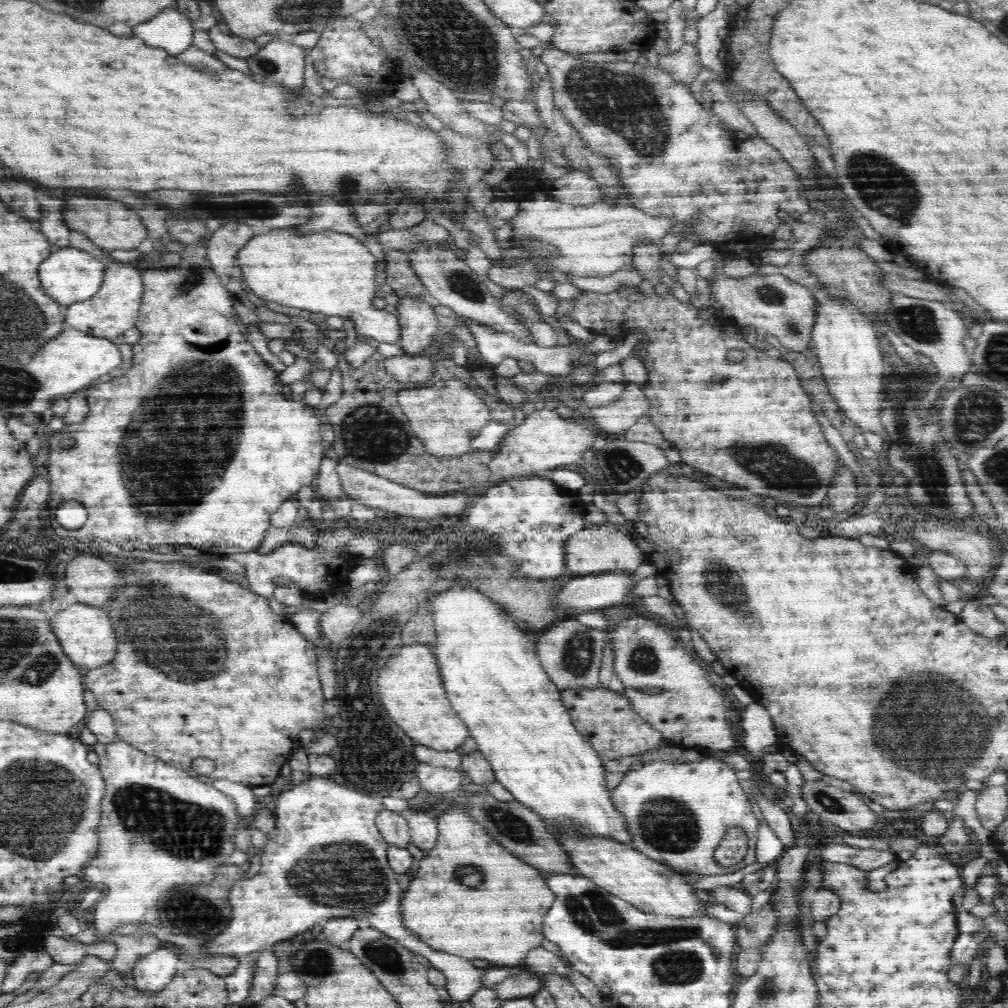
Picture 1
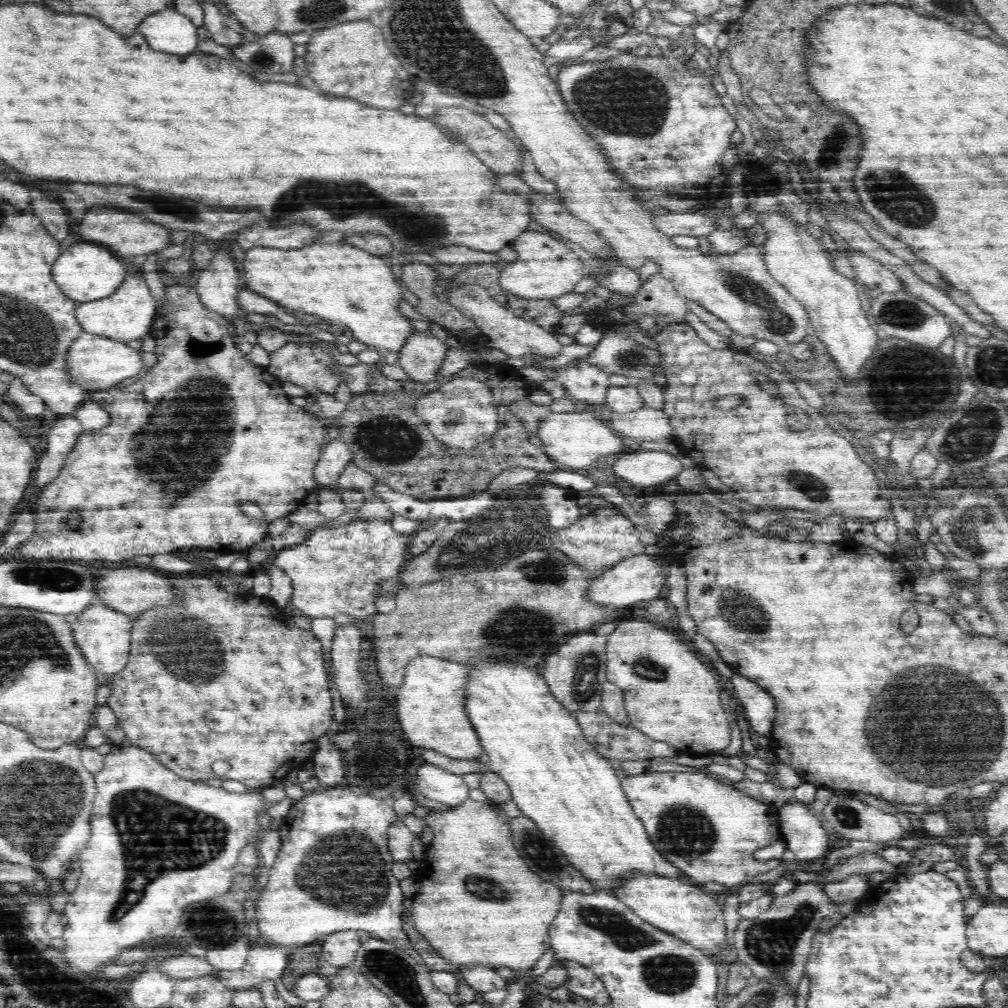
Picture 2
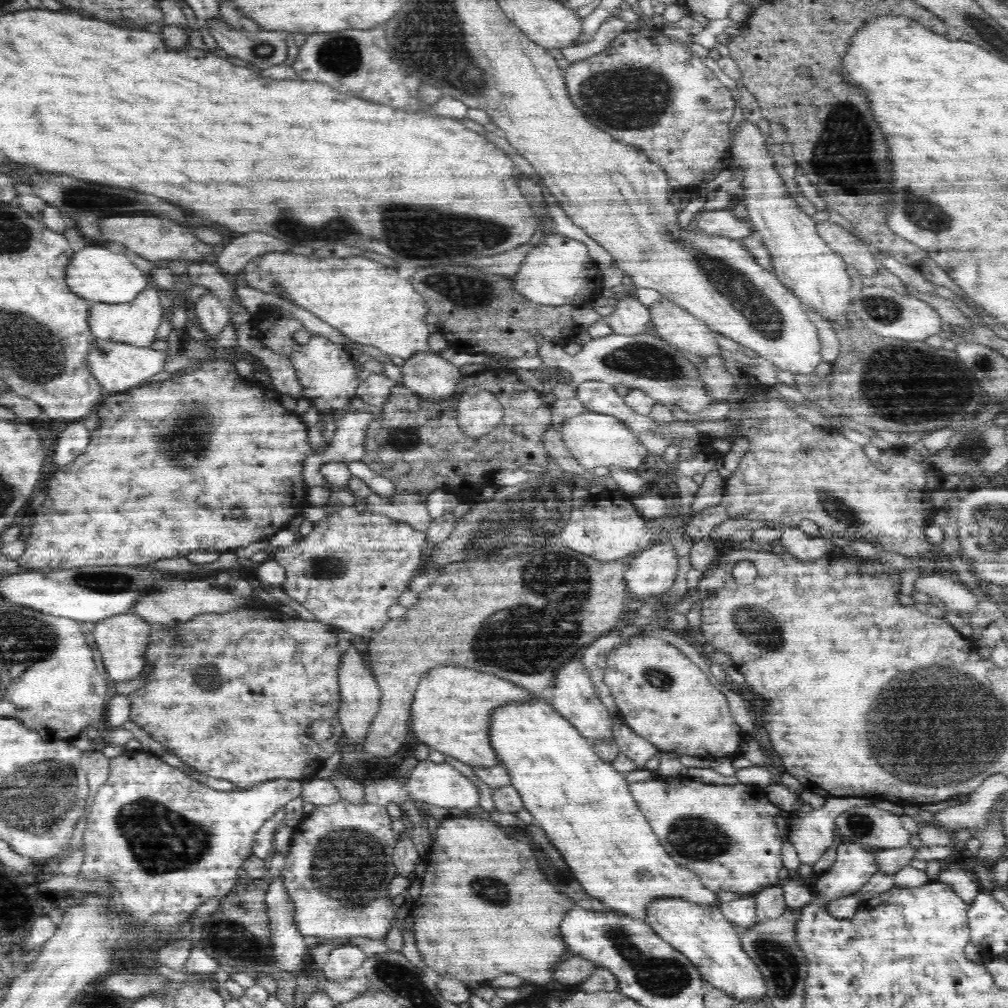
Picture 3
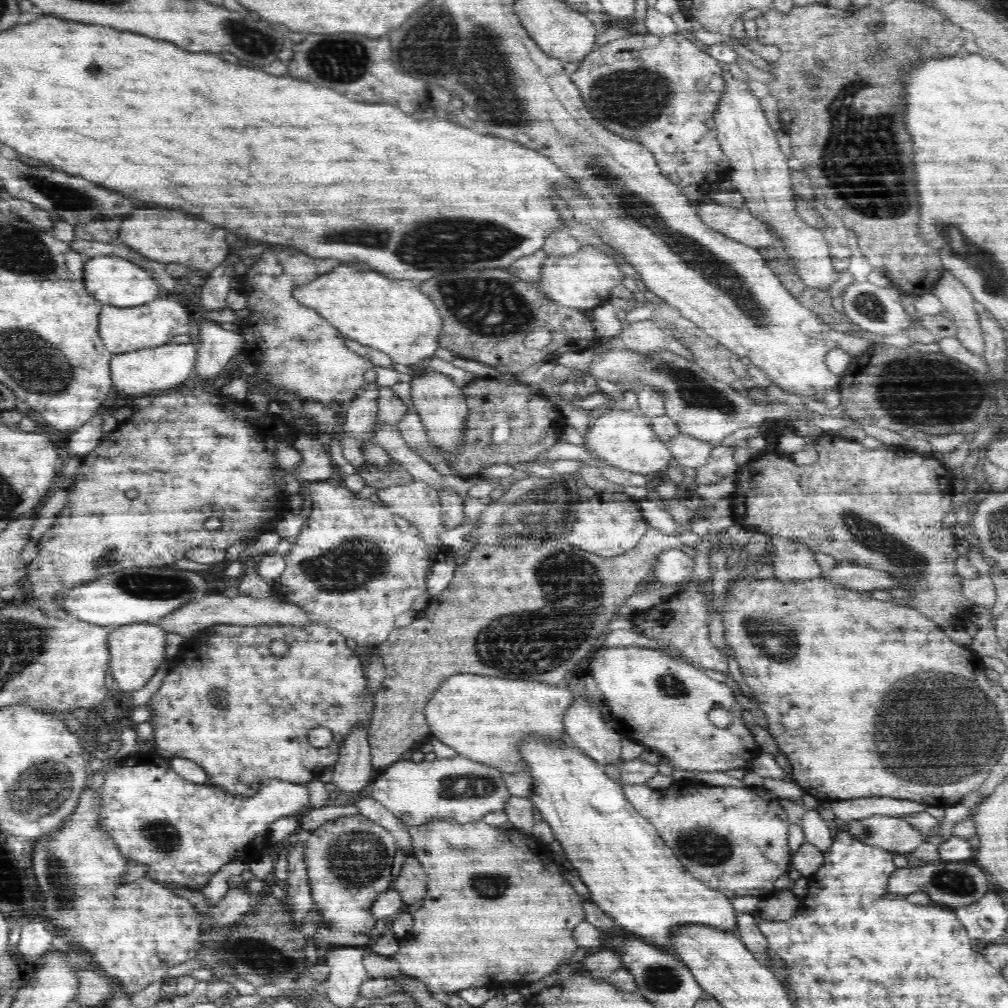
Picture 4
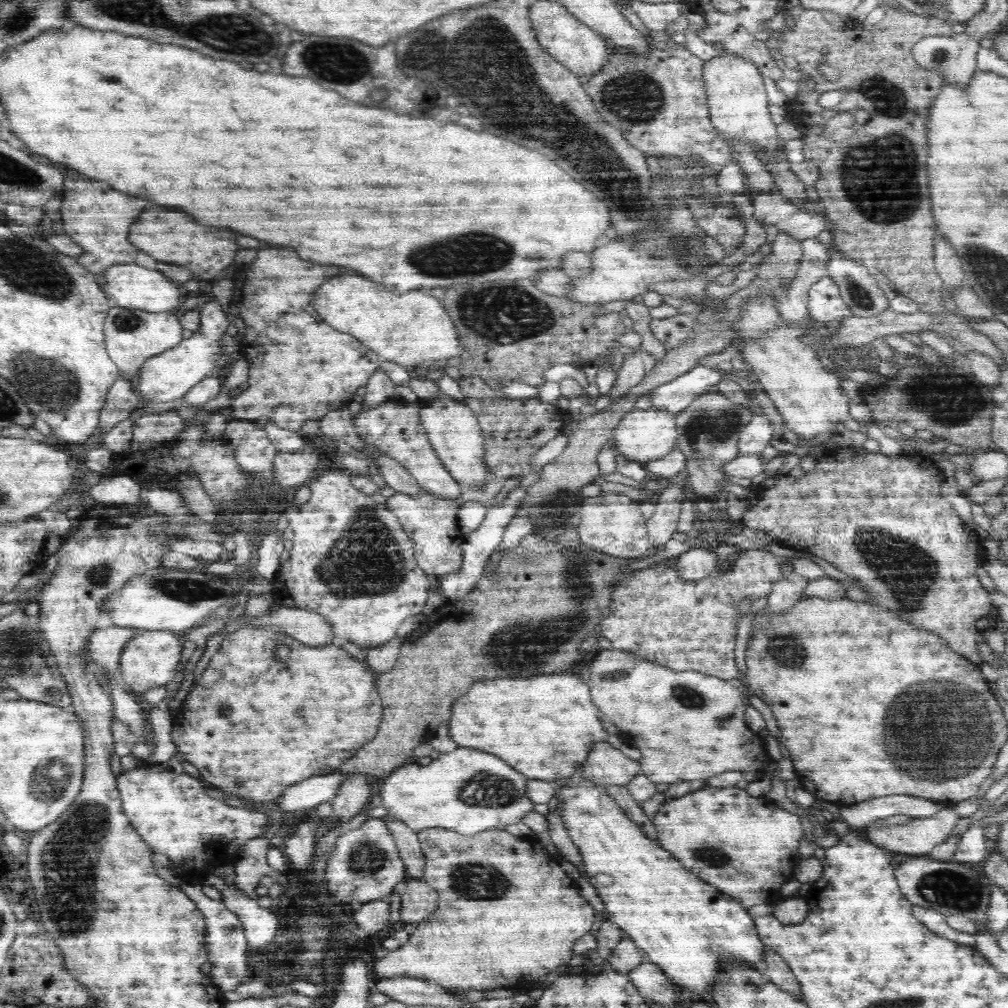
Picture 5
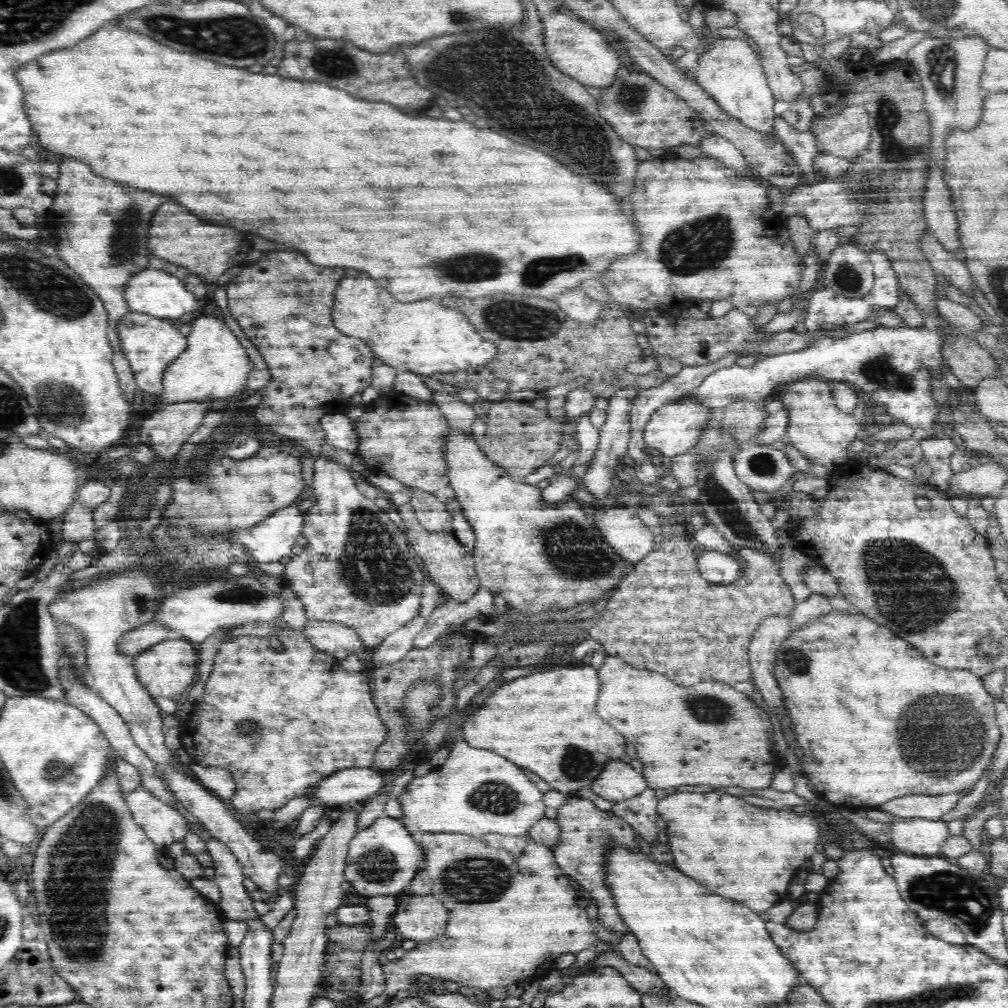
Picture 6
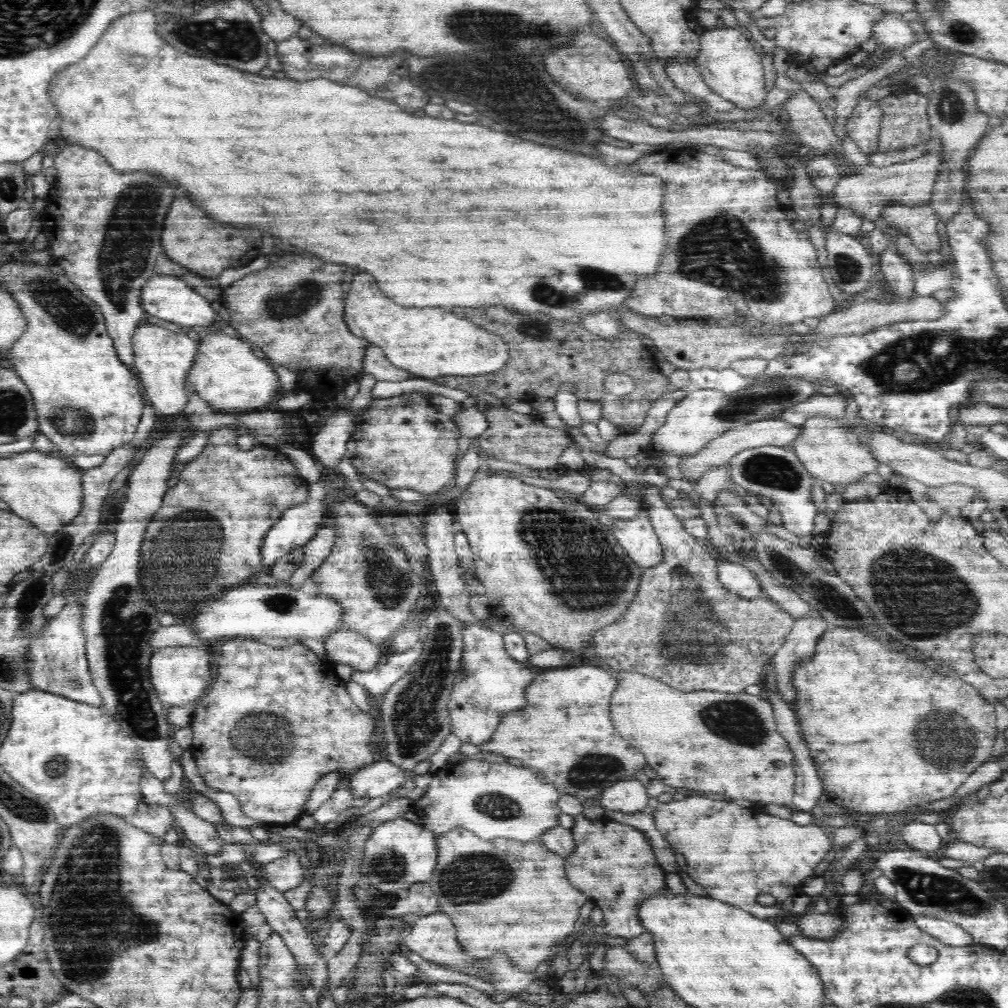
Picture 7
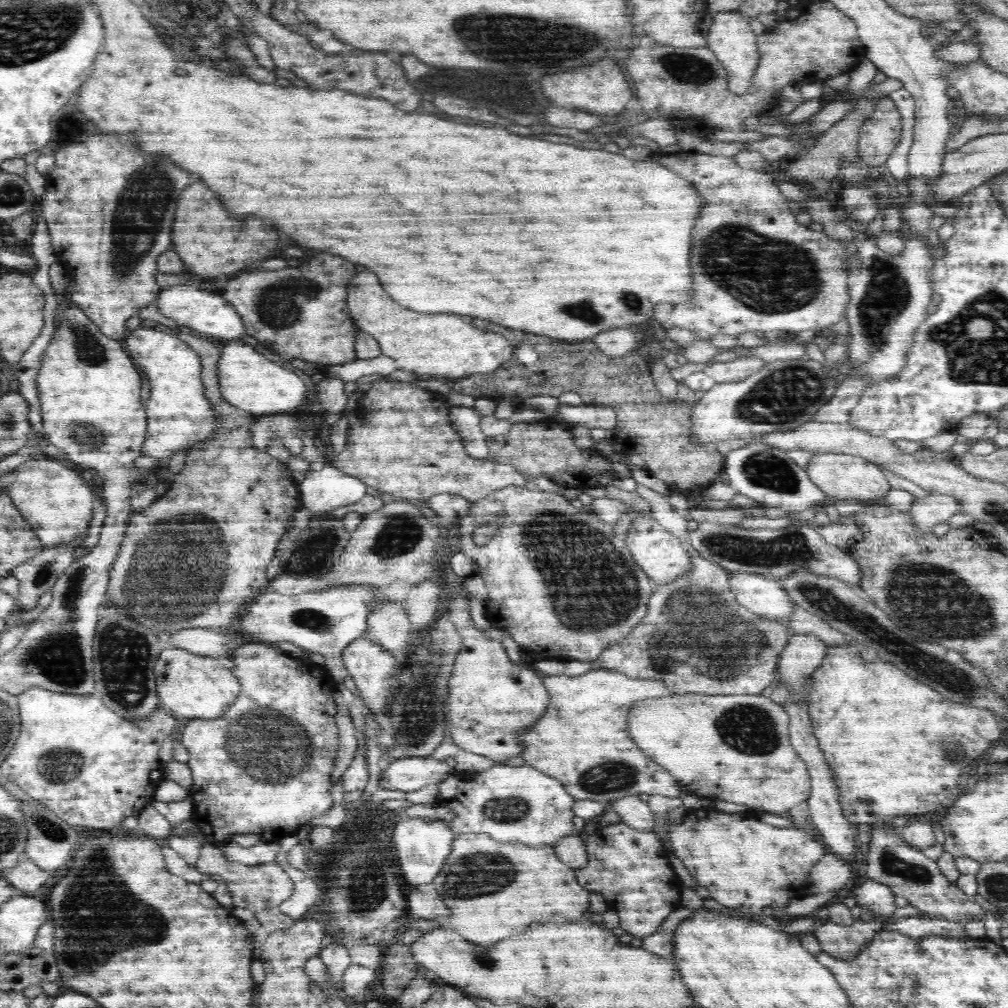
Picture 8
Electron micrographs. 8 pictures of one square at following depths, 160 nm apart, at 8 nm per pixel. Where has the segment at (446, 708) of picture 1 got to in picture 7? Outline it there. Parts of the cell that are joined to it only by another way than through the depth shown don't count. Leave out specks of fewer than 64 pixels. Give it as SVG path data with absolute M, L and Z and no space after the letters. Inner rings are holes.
M590 664L546 670L544 674L538 674L538 678L526 690L524 696L528 698L528 704L512 712L506 712L491 740L482 742L478 747L482 751L516 758L521 760L524 766L536 771L540 770L561 795L571 795L580 801L596 798L603 794L604 788L622 780L623 777L634 777L636 772L644 770L646 766L646 758L634 746L626 744L626 740L614 730L614 724L610 720L610 696L614 695L614 688L618 688L618 682L610 671L604 671L600 666L590 666ZM580 752L582 752L582 768L586 768L586 772L568 774L570 768L576 764Z

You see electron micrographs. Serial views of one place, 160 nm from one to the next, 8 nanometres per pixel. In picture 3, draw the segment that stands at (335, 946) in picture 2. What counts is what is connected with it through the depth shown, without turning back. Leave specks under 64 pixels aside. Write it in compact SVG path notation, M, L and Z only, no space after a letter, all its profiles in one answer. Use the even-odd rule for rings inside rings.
M353 942L334 948L323 967L325 978L332 982L352 979L352 972L360 968L366 958L365 953Z

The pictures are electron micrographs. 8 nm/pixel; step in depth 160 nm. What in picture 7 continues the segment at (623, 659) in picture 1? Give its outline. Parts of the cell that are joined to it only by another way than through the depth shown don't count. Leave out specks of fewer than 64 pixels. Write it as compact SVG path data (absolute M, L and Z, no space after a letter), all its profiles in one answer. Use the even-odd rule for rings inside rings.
M636 672L612 675L620 682L611 700L612 722L618 734L646 756L648 764L654 772L658 772L662 782L702 793L726 794L730 798L744 799L754 804L792 807L796 786L794 753L778 733L774 709L768 699L746 692L681 692L660 680ZM774 762L783 762L783 766L775 767Z

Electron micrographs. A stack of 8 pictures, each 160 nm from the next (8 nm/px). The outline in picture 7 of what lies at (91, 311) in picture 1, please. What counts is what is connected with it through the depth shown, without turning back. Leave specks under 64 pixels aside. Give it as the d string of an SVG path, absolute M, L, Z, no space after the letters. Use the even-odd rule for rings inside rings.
M144 322L134 330L131 345L135 356L134 372L144 386L145 396L150 400L156 418L172 420L174 416L183 415L190 398L190 392L186 388L186 374L194 364L198 343L184 333Z

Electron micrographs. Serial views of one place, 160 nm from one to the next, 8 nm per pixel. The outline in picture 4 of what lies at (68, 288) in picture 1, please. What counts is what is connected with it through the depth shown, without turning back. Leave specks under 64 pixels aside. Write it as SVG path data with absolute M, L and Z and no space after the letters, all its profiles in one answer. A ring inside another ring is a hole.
M116 256L90 258L84 264L83 286L86 287L86 292L99 300L100 303L122 308L148 304L150 300L156 300L156 298L165 295L150 273L137 264Z

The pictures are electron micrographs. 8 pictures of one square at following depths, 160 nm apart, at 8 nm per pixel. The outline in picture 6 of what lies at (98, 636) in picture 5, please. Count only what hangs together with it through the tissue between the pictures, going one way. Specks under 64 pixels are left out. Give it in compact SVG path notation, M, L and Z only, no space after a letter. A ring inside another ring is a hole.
M150 623L131 629L130 632L124 632L118 638L118 644L115 650L118 654L130 655L136 657L140 652L158 644L159 641L177 638L168 627L160 623Z

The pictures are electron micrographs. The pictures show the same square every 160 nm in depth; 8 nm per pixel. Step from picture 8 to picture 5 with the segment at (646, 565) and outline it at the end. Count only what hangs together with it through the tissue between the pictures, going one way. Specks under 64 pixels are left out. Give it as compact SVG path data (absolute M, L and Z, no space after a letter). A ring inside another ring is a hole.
M604 494L592 498L584 497L580 506L580 524L575 537L584 546L600 550L612 556L643 556L650 550L650 535L646 530L646 519L642 516L639 503L628 496Z

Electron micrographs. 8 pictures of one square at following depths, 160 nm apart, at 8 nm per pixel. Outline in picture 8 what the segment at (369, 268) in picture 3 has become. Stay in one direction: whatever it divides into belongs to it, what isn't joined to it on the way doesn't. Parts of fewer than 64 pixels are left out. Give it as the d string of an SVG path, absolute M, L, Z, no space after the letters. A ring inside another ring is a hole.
M364 270L354 280L350 280L347 305L351 319L357 328L372 335L381 348L381 353L390 358L426 358L426 374L430 376L450 376L463 378L470 375L494 372L510 360L513 350L506 338L482 332L466 324L460 316L452 314L418 314L408 308L398 306L390 296L386 296L374 272Z

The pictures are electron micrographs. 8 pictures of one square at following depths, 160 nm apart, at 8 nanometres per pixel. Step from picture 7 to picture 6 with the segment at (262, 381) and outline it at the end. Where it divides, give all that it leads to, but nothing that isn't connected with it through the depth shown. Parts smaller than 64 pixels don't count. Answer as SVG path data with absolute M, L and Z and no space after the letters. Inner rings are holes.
M198 315L196 322L191 322L191 332L186 336L186 350L172 360L166 366L166 372L162 372L162 398L164 402L188 402L188 400L224 400L226 398L243 398L251 394L250 390L245 390L246 380L250 378L254 363L248 357L246 349L242 346L238 338L228 329L225 322L220 322L220 316Z

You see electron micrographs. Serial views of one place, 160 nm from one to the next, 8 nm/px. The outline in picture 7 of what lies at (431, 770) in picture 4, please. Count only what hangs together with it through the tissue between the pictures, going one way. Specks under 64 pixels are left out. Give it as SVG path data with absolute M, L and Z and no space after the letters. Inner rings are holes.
M476 750L466 752L470 758L468 762L458 763L456 768L445 765L446 770L438 770L438 774L432 777L424 796L415 799L414 811L420 816L421 824L436 835L463 828L472 831L482 840L494 840L494 838L508 838L518 842L530 842L540 839L540 834L559 826L558 816L563 812L558 808L561 792L544 775L536 773L530 767L516 766L507 762L486 762L482 756L488 751Z

